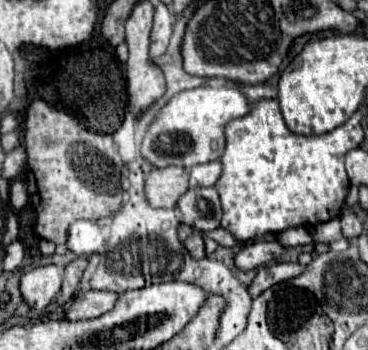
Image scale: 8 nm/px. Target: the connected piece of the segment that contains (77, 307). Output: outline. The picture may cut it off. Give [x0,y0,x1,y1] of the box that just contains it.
[66,290,120,320]

